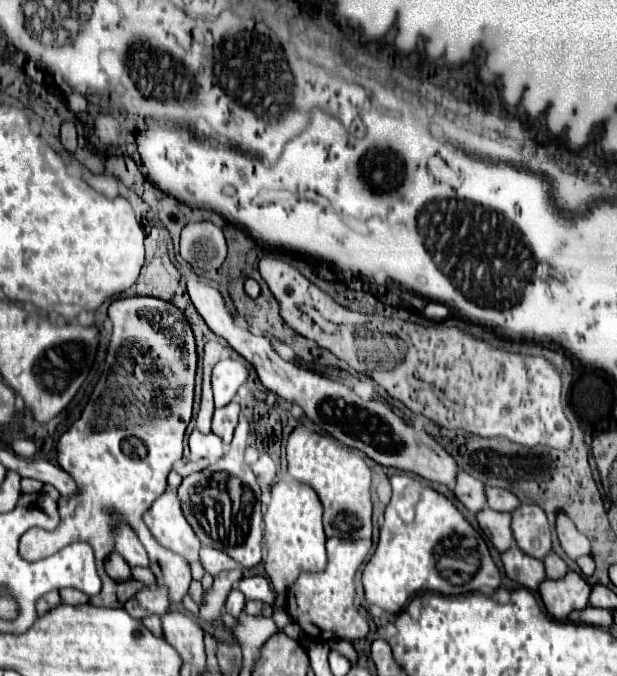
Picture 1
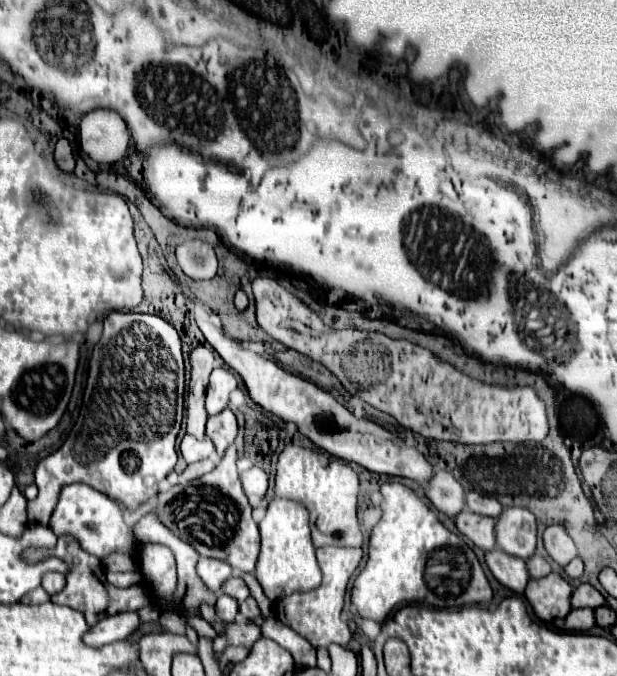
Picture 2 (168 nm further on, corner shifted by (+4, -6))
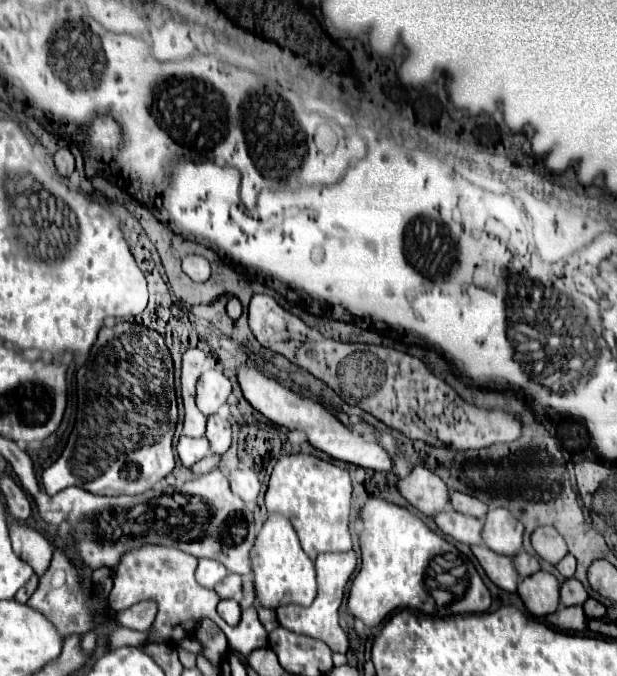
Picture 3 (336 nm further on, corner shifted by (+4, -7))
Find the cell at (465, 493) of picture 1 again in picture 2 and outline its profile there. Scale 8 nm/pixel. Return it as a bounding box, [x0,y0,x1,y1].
[425,471,465,517]

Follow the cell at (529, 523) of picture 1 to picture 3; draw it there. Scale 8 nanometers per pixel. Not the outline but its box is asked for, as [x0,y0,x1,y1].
[483,508,525,556]

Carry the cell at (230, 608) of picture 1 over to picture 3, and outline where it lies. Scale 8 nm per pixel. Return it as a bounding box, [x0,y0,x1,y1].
[217,600,241,626]

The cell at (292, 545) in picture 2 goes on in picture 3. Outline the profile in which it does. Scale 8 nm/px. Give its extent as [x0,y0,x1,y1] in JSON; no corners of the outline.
[251,514,317,608]

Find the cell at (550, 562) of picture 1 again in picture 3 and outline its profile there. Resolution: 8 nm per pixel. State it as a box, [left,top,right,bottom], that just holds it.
[513,550,541,578]

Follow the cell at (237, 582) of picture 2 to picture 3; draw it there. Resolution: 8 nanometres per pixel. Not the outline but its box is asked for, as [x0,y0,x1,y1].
[215,574,241,600]

